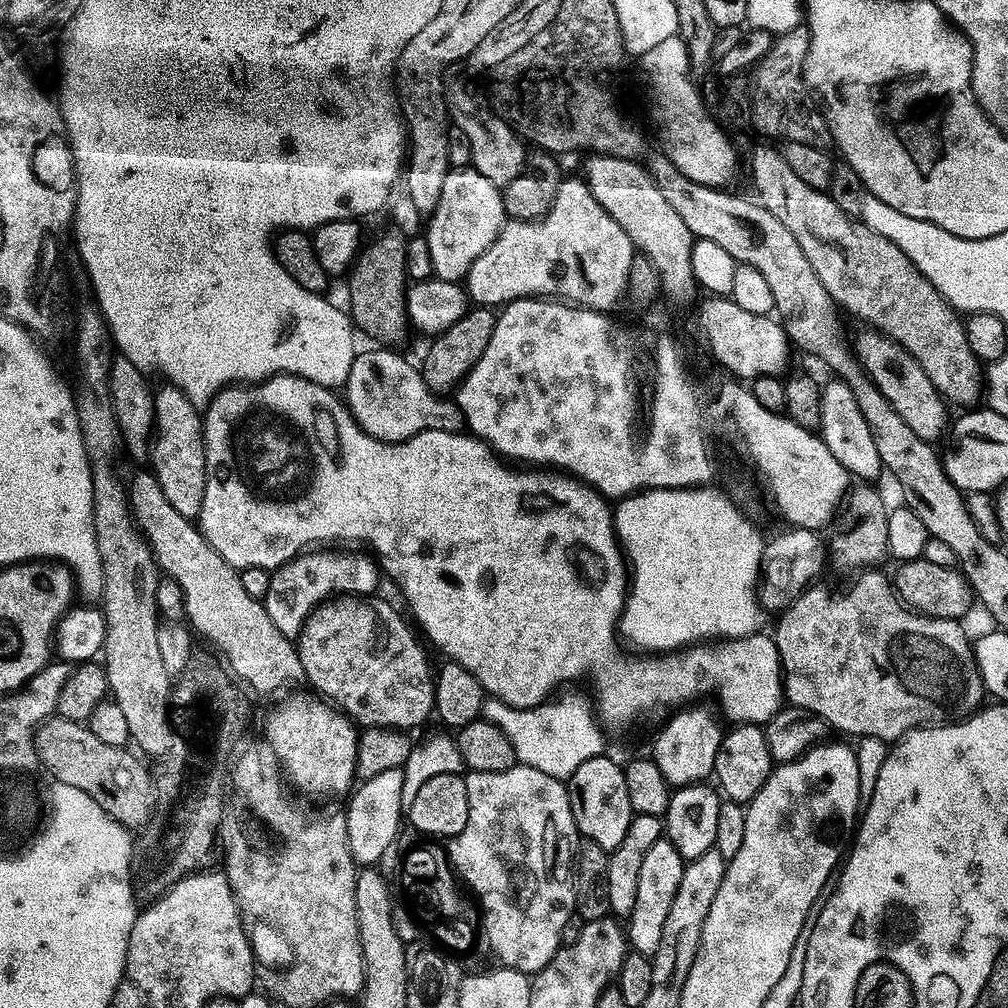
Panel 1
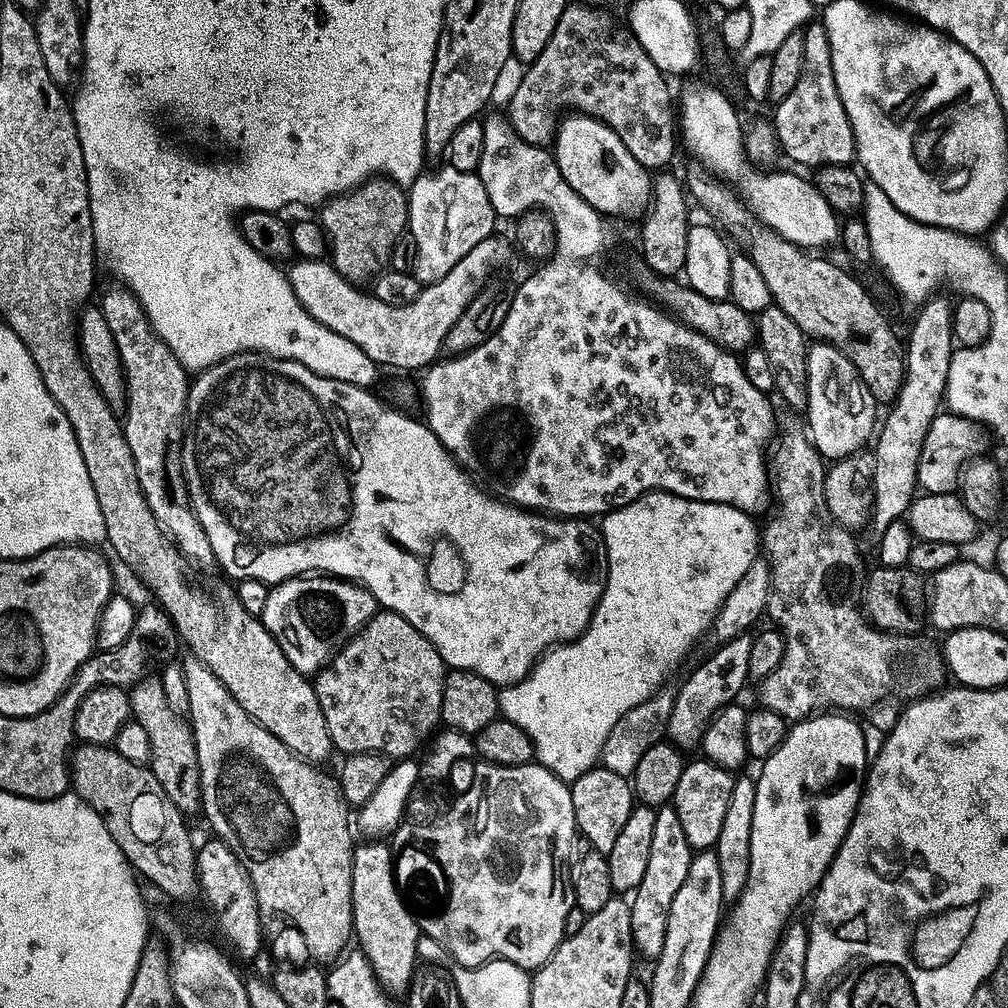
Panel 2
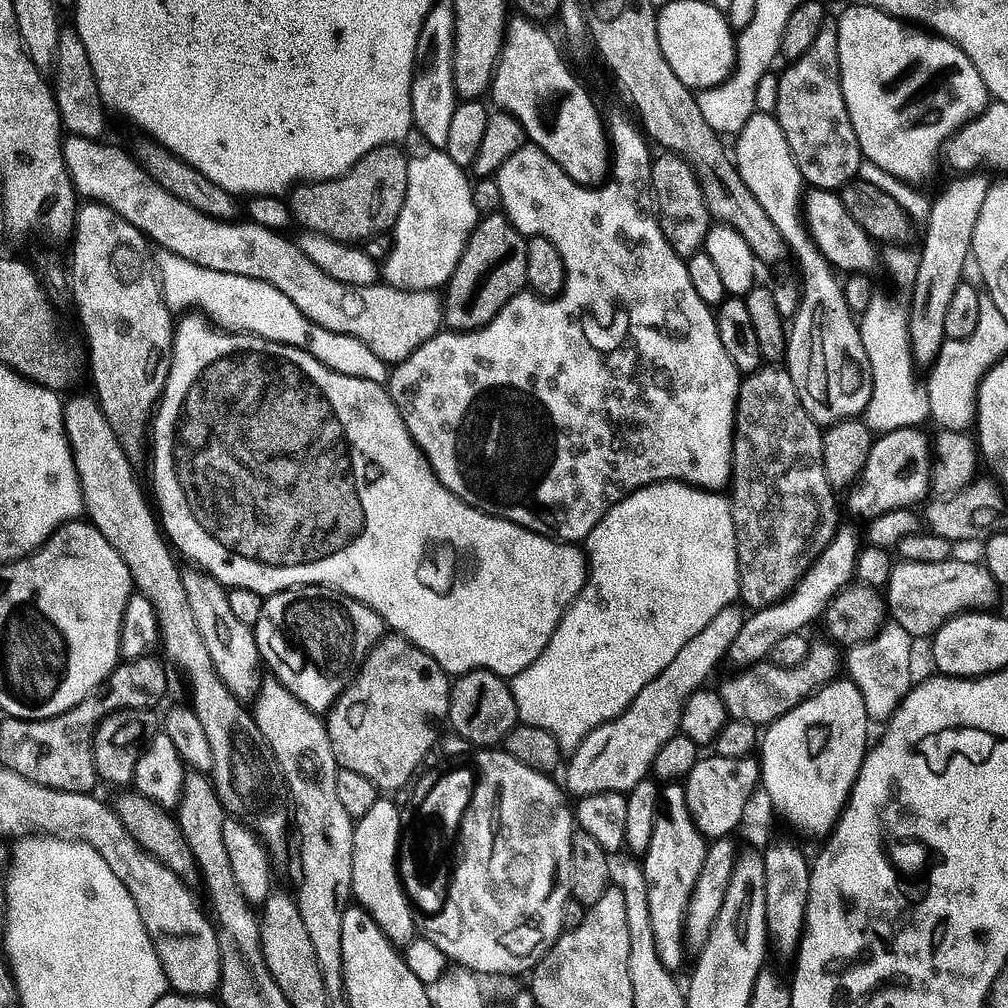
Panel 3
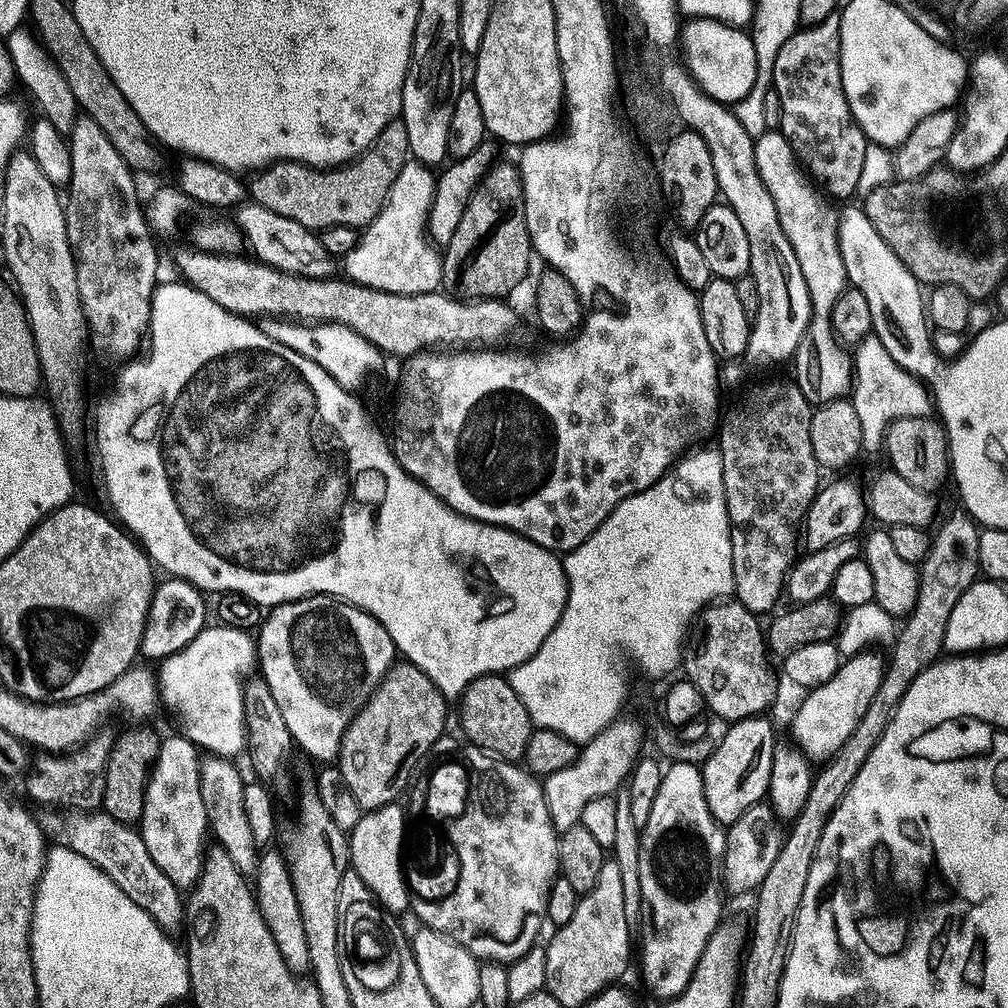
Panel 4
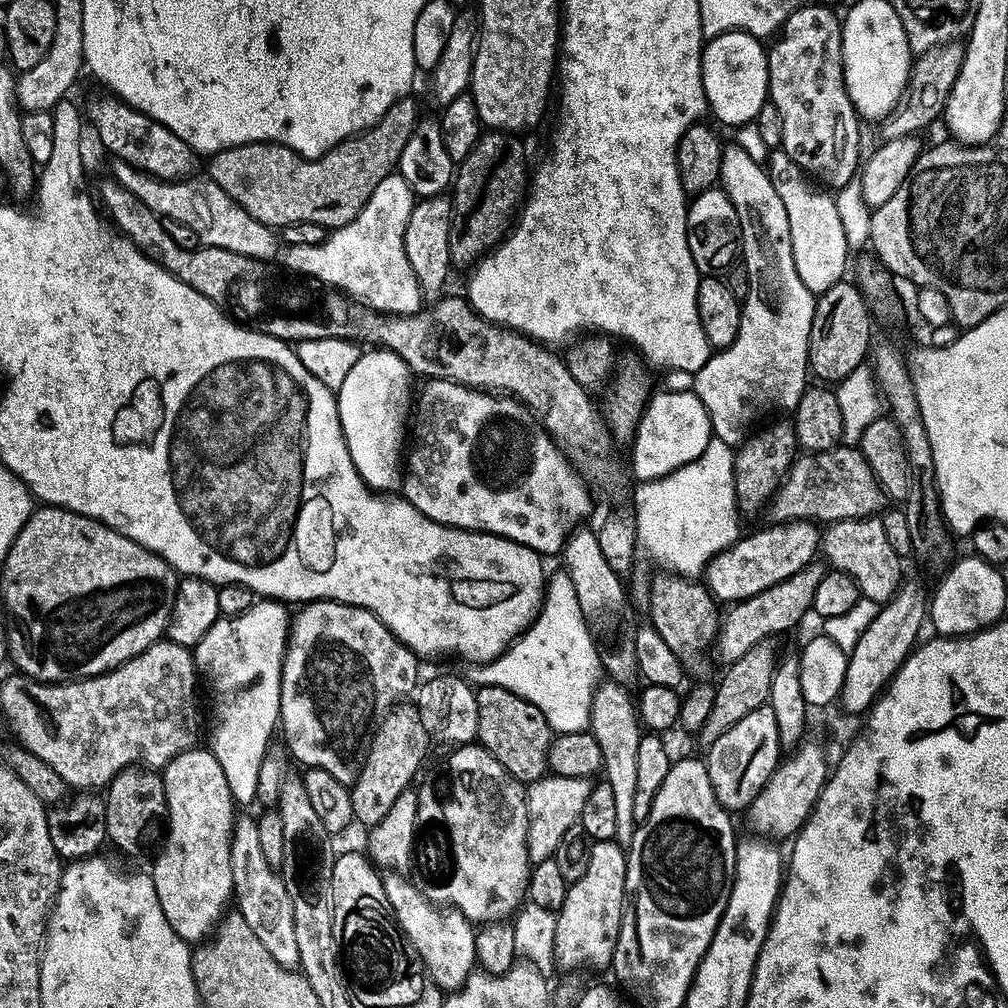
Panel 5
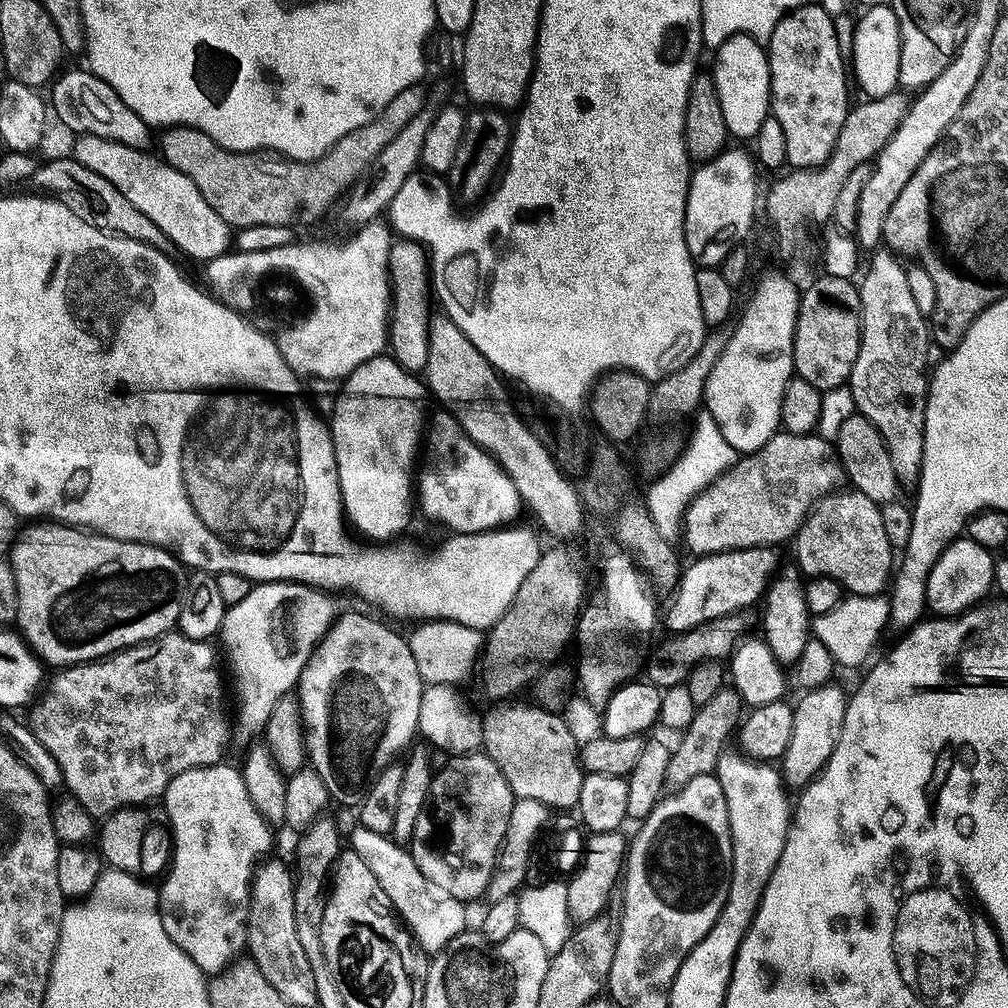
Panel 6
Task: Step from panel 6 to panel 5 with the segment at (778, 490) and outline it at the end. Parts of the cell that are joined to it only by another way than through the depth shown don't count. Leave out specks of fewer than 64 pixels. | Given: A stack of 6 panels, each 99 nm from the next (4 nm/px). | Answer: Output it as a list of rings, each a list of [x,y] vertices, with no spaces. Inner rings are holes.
[[[837,446],[815,456],[806,454],[799,457],[775,493],[770,509],[777,523],[810,520],[833,524],[844,520],[871,519],[883,513],[887,506],[888,497],[861,451],[854,446]]]

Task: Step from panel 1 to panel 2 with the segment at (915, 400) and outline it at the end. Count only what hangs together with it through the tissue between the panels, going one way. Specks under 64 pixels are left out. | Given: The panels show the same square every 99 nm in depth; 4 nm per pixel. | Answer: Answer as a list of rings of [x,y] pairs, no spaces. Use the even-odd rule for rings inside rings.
[[[711,175],[690,180],[690,196],[728,228],[740,228],[745,242],[752,244],[754,268],[769,287],[775,307],[781,308],[813,341],[835,344],[848,354],[877,401],[895,401],[905,380],[906,348],[896,337],[890,321],[876,300],[851,276],[828,260],[808,260],[809,253],[782,238],[760,222],[739,192]]]

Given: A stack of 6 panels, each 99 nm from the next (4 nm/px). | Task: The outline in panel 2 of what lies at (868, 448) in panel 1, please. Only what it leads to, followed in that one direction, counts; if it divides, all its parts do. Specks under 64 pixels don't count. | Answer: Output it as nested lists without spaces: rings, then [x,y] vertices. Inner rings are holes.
[[[816,342],[811,345],[808,354],[808,424],[812,427],[810,439],[812,445],[820,451],[821,456],[828,462],[839,462],[851,456],[861,455],[868,443],[873,443],[878,432],[876,424],[876,407],[878,401],[876,395],[866,386],[862,374],[854,366],[854,362],[848,354],[837,348],[835,344]]]

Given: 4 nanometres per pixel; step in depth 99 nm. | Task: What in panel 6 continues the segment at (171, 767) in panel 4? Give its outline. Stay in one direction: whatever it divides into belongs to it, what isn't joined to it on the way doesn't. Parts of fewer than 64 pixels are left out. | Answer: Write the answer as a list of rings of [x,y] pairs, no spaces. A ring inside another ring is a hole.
[[[225,762],[215,764],[209,768],[195,768],[194,770],[190,770],[178,778],[174,778],[174,782],[170,782],[168,793],[162,797],[163,807],[166,809],[170,822],[172,823],[172,835],[174,837],[174,855],[172,857],[170,871],[163,877],[162,883],[164,883],[164,889],[161,887],[158,892],[162,922],[166,926],[166,934],[170,934],[170,938],[174,942],[174,946],[178,946],[178,950],[182,950],[187,954],[201,968],[205,977],[208,978],[215,978],[221,972],[227,972],[237,960],[245,955],[248,947],[253,880],[256,877],[258,865],[268,856],[266,854],[272,848],[272,832],[274,832],[273,825],[269,824],[266,818],[262,818],[262,814],[258,812],[258,806],[254,806],[254,802],[250,798],[250,790],[246,790],[243,771],[239,767],[231,768],[230,764]]]

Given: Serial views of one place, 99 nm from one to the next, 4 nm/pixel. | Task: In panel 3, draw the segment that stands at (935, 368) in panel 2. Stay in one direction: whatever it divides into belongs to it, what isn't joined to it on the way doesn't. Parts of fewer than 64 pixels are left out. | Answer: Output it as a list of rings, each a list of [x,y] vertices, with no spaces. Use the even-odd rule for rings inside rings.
[[[964,174],[937,198],[936,204],[931,205],[931,216],[926,223],[926,238],[924,248],[920,250],[920,264],[917,278],[912,285],[912,304],[909,309],[908,335],[912,343],[912,357],[919,367],[931,367],[937,360],[941,348],[947,341],[945,322],[951,299],[958,286],[964,282],[964,268],[971,259],[974,227],[982,214],[982,206],[986,202],[986,194],[990,187],[990,180],[983,174]]]

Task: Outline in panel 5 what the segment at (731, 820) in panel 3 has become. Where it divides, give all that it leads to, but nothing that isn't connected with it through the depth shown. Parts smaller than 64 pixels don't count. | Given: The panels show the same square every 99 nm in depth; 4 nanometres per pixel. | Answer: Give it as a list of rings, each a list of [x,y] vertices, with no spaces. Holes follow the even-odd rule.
[[[765,706],[750,714],[750,718],[742,718],[734,730],[726,730],[726,734],[722,734],[722,738],[718,738],[718,742],[712,744],[707,752],[708,773],[714,794],[718,794],[718,802],[722,802],[722,806],[733,814],[747,813],[782,763],[774,710]]]

